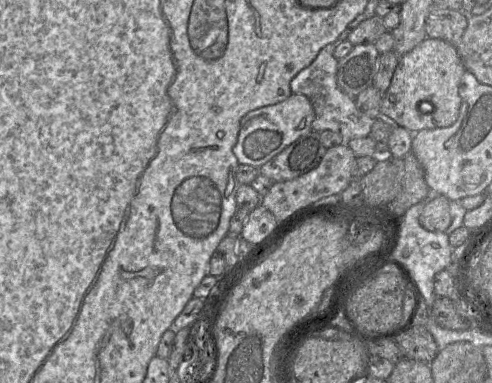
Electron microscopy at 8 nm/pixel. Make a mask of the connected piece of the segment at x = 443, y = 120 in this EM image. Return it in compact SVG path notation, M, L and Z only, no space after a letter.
M426 37L411 51L399 58L387 91L383 94L380 113L390 117L397 126L413 133L421 130L445 128L458 119L461 108L459 84L465 68L456 47L444 40Z

